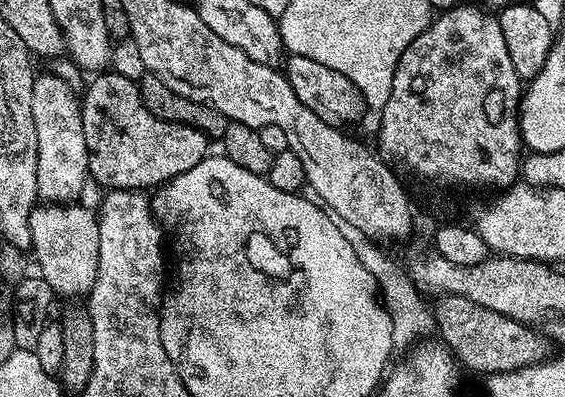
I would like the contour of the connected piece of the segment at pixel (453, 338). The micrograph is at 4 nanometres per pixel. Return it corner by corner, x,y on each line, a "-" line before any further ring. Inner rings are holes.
440,296
434,302
433,312
438,340
447,346
451,356
464,370
472,369
475,373
483,373
482,375
511,372
541,362
548,356
548,338
543,338
533,330
536,328
522,321
509,319
471,299

